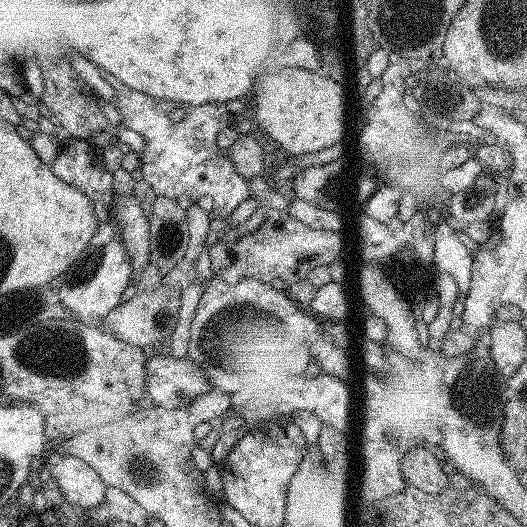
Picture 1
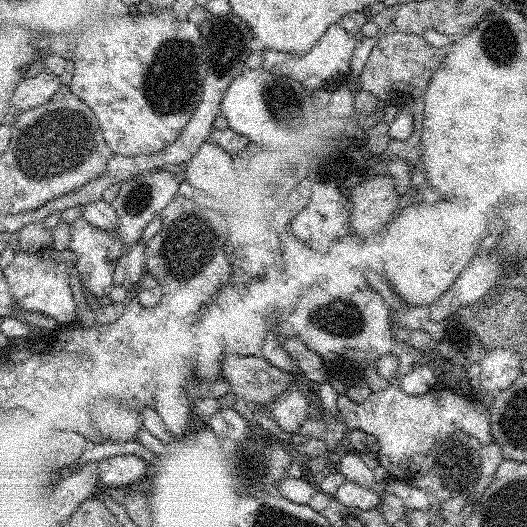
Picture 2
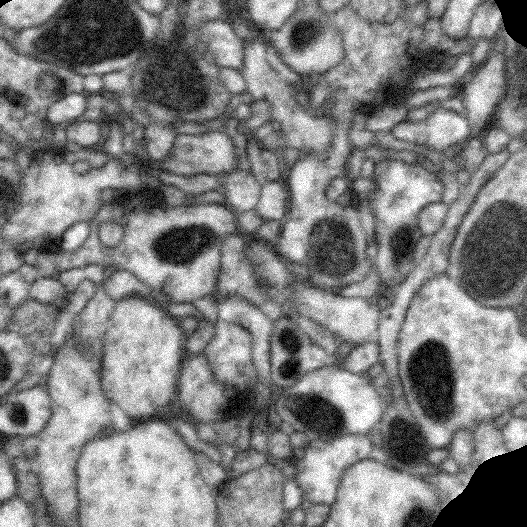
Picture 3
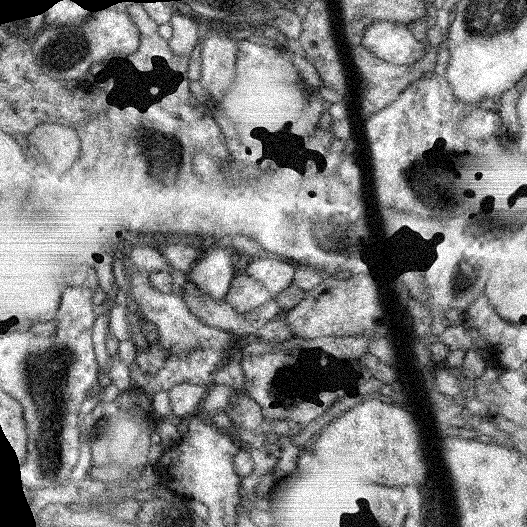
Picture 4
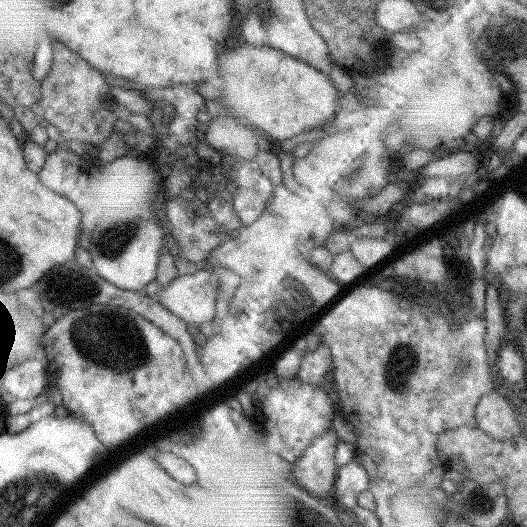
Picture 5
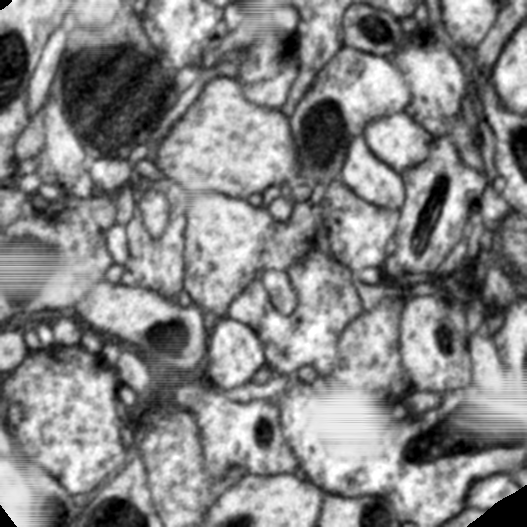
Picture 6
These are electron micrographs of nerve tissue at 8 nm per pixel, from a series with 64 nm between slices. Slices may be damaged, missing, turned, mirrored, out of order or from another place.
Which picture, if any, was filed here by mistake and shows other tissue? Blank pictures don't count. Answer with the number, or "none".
6

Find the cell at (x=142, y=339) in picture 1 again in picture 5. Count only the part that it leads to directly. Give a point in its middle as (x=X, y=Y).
(x=190, y=299)

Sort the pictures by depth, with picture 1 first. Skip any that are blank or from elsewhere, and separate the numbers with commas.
1, 4, 5, 2, 3

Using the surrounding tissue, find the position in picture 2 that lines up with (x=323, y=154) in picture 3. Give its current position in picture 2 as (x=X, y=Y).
(x=143, y=338)

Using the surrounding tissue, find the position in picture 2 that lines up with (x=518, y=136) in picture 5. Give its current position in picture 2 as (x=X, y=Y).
(x=359, y=477)

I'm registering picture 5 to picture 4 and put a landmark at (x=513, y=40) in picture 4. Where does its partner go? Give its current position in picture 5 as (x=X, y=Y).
(x=26, y=462)

